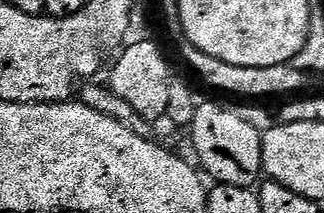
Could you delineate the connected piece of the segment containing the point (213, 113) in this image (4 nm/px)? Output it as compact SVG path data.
M203 101L198 104L189 132L195 155L199 158L198 166L204 172L207 170L216 184L251 187L260 178L258 175L263 171L263 136L260 128L255 128L245 116L219 103Z

